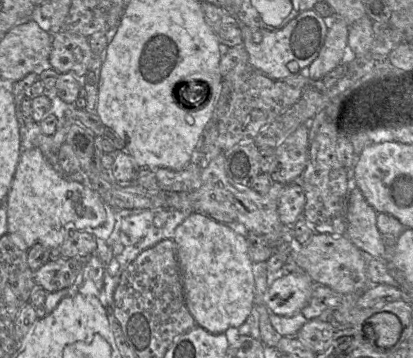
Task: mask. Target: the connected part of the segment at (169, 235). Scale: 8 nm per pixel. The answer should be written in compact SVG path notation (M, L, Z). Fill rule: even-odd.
M142 209L132 212L118 212L114 228L107 239L107 256L103 264L103 286L99 292L99 300L107 310L113 307L114 293L121 275L127 266L144 250L165 239L173 239L176 227L190 213L179 209Z

